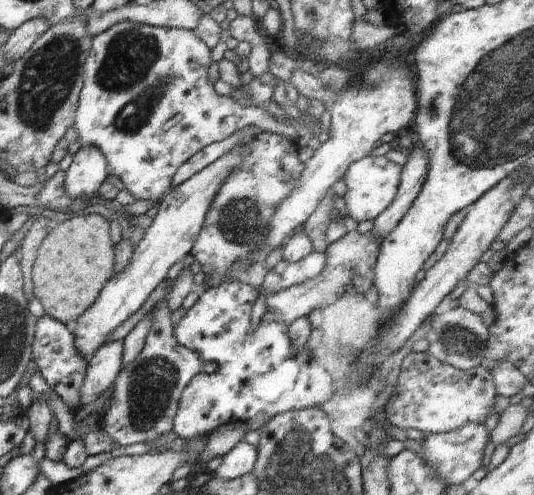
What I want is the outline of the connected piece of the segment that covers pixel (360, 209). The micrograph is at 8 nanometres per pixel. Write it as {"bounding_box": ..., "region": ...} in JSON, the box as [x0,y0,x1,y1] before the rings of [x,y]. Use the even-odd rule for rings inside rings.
{"bounding_box":[344,156,402,223],"region":[[[366,156],[357,162],[351,163],[346,170],[344,180],[346,182],[346,211],[350,218],[358,223],[367,219],[377,218],[391,205],[397,194],[402,168],[388,160],[386,156]]]}

